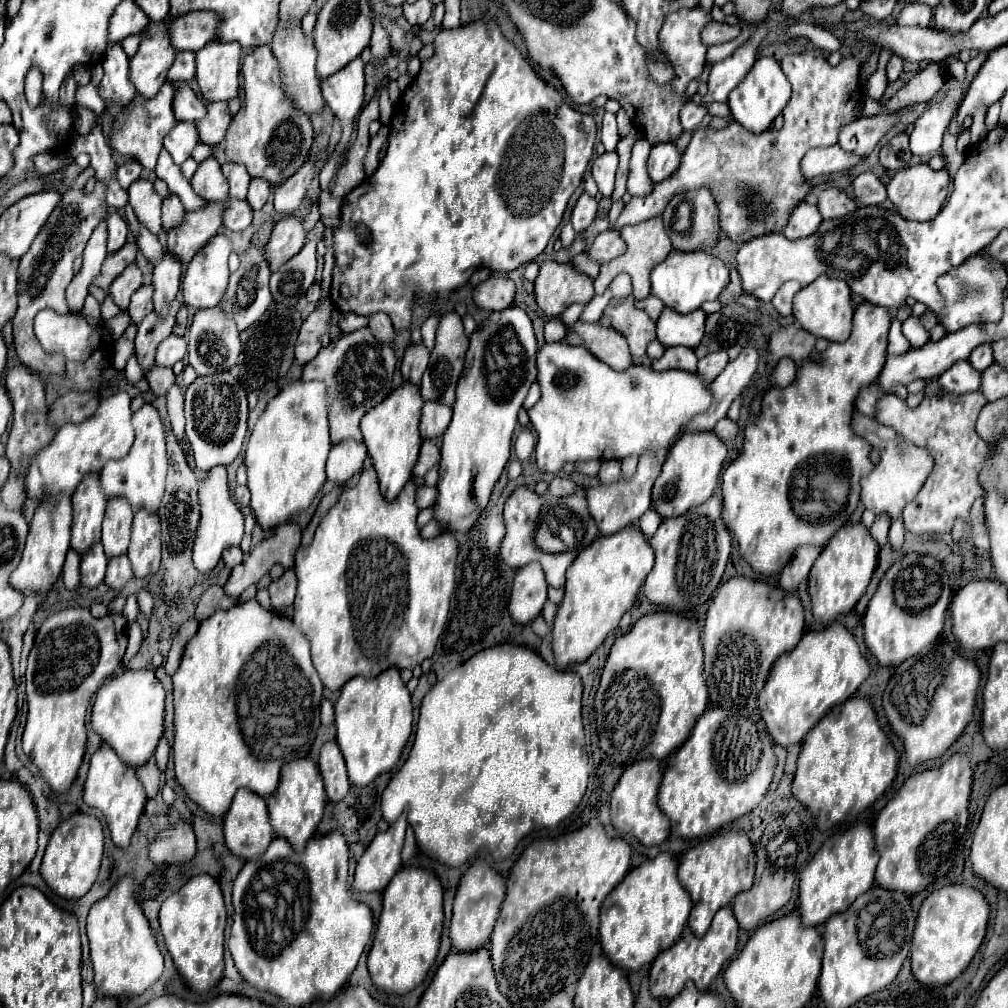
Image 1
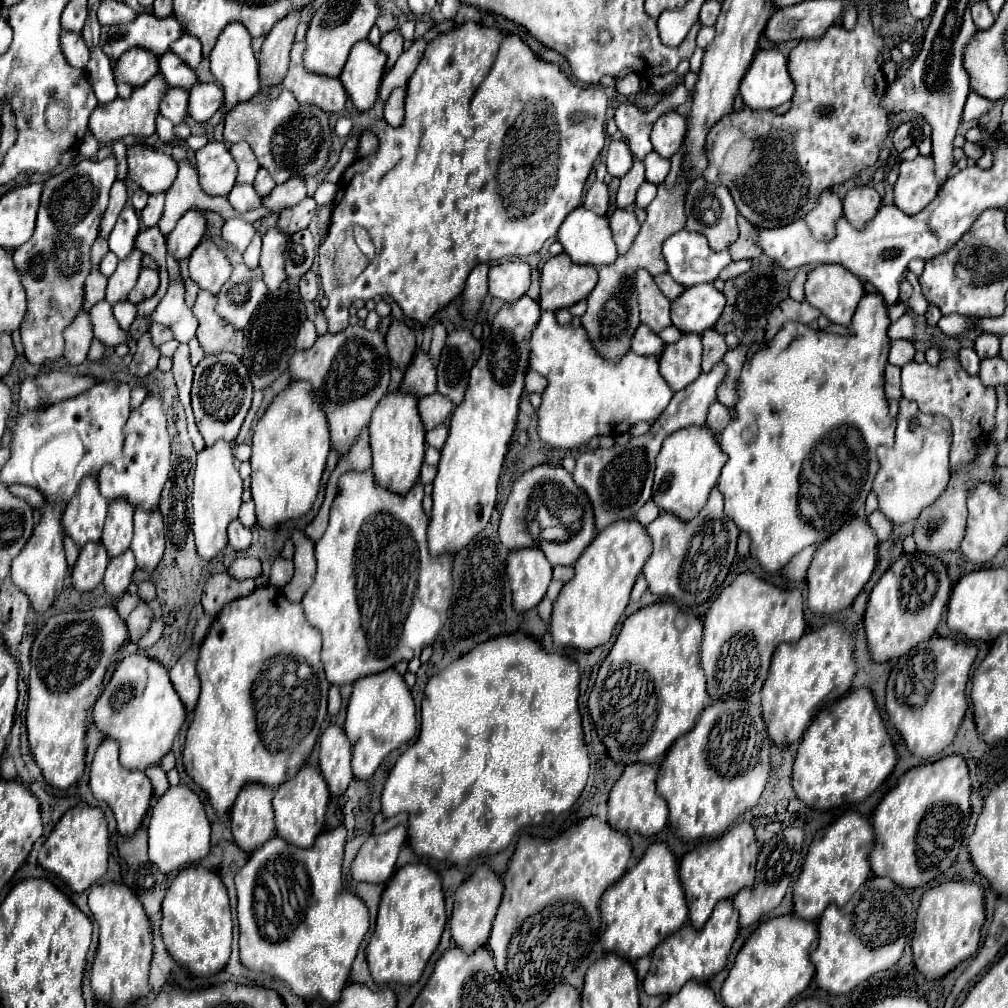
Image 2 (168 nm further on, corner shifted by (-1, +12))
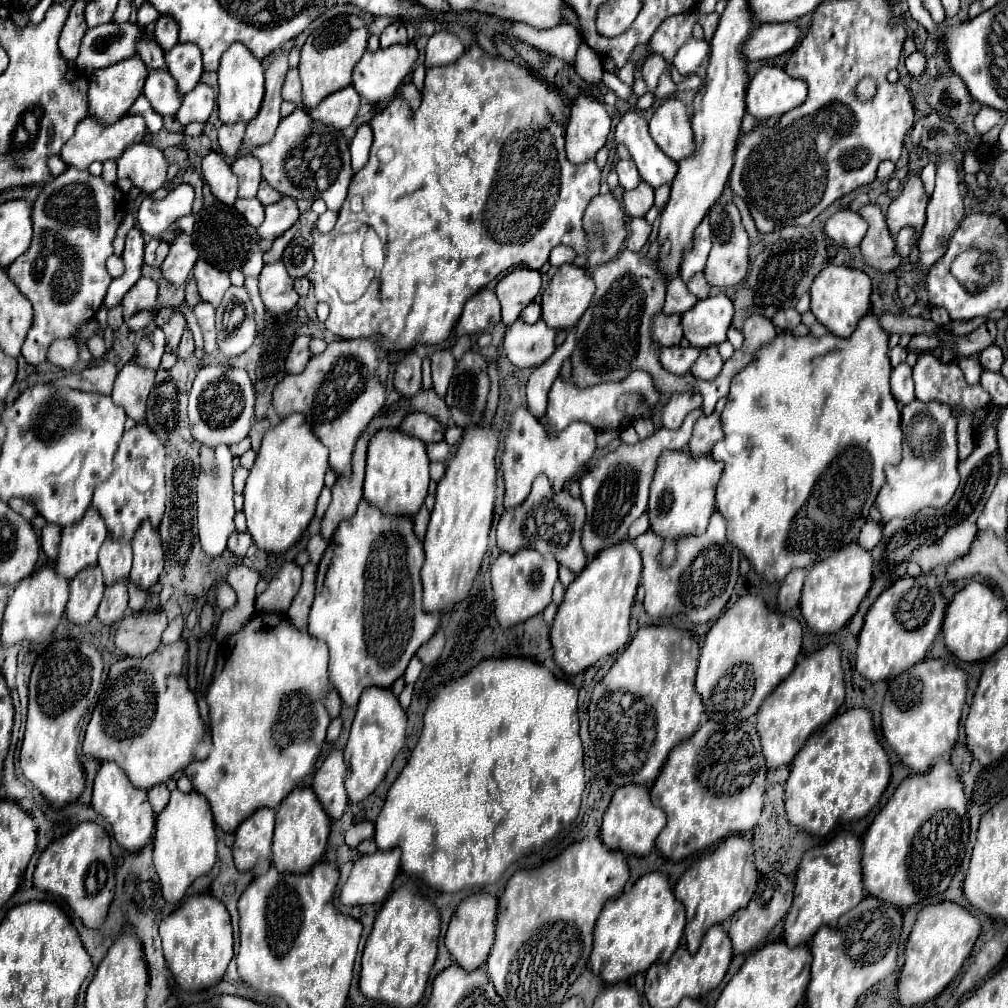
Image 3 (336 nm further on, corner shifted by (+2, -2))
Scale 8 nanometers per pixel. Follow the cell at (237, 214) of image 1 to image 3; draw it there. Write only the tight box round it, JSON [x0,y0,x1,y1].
[235,199,265,227]

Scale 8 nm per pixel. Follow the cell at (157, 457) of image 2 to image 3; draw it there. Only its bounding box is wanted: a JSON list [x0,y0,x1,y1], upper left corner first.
[91,425,165,541]

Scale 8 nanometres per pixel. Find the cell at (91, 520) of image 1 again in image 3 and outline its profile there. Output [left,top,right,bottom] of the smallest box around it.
[53,507,107,581]

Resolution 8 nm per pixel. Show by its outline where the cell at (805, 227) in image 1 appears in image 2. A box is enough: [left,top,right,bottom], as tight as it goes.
[804,191,842,239]

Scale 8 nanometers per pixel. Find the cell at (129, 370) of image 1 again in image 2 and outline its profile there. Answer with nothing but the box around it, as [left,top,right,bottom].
[150,277,198,343]

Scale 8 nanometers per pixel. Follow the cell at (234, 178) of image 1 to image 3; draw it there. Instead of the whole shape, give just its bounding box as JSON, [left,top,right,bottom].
[231,155,261,199]

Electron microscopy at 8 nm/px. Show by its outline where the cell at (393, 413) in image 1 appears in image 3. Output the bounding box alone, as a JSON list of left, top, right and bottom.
[363,429,429,517]

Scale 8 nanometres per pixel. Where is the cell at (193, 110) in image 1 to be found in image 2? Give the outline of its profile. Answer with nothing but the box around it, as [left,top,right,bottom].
[160,51,198,91]

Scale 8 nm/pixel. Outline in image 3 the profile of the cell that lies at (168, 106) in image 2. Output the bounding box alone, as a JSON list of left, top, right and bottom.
[143,71,181,115]

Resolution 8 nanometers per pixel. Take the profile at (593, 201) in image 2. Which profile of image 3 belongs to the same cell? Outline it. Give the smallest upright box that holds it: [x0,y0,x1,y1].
[583,193,629,269]

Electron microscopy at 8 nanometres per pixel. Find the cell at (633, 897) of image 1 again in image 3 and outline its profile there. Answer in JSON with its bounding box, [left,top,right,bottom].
[591,873,685,983]

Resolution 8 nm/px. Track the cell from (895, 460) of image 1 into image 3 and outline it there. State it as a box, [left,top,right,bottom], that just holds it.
[877,399,959,523]

